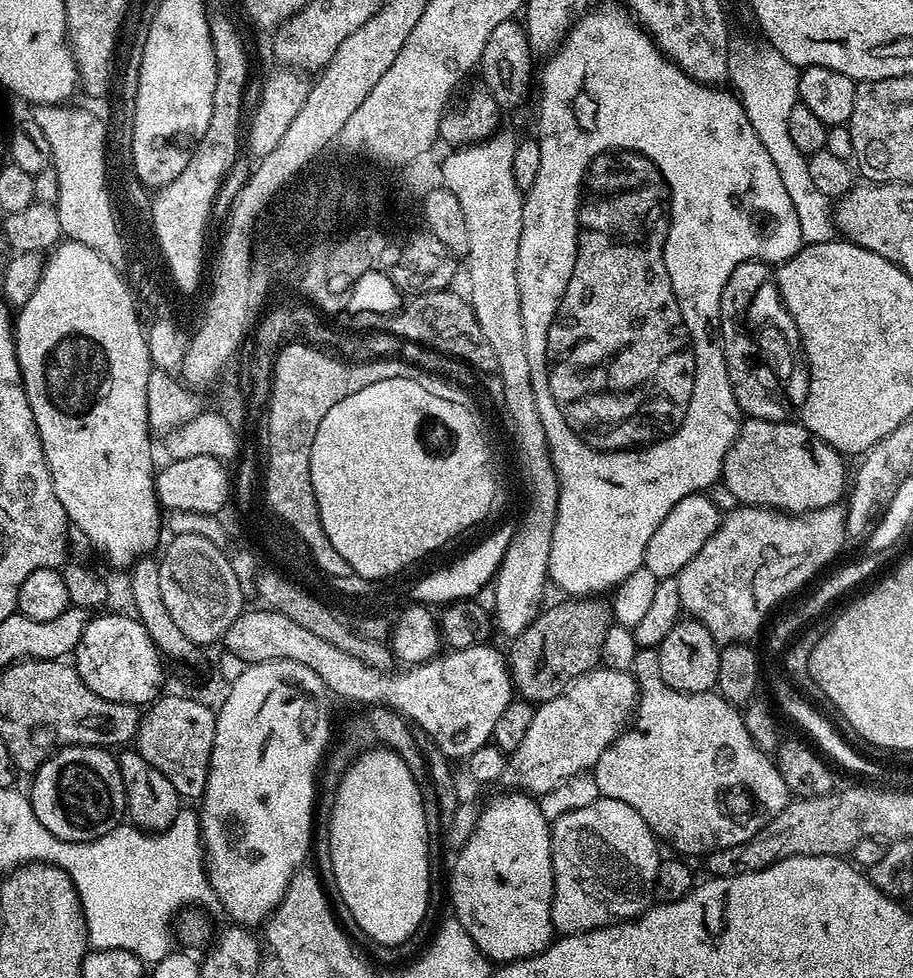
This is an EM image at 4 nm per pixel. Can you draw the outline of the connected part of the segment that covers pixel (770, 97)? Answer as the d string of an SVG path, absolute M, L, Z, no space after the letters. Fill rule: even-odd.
M748 40L731 49L728 62L728 76L733 84L731 87L738 93L740 105L746 110L746 118L750 118L754 134L758 134L758 142L766 146L766 154L770 154L778 170L778 178L782 178L786 186L786 195L794 205L794 214L798 214L798 226L802 230L804 244L830 242L838 236L830 198L818 190L810 175L808 157L790 139L790 110L794 110L800 99L801 69L786 62L786 58L782 58L782 54L778 54L771 44L759 43L753 44Z

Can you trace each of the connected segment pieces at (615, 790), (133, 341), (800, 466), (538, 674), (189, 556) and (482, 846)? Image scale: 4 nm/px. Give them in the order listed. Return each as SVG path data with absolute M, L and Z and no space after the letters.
M655 648L639 649L630 672L635 677L639 688L639 701L635 707L634 719L630 726L623 729L595 764L594 775L598 782L601 797L609 796L618 802L626 802L626 806L634 806L634 810L638 810L638 814L642 814L642 818L652 827L652 831L656 833L657 837L665 845L667 845L666 843L673 844L678 851L685 852L685 854L680 853L685 857L700 855L700 857L703 857L714 850L722 850L726 846L738 846L742 842L754 838L790 803L790 793L786 782L783 781L782 774L774 763L773 757L759 744L756 744L754 738L747 732L741 709L725 700L716 690L710 692L679 692L670 686L666 686L666 682L662 682L662 674L658 666L658 651Z
M61 242L47 257L44 275L40 277L34 294L30 294L30 302L23 304L19 309L20 317L17 315L14 320L18 366L22 374L26 398L34 414L34 422L38 426L38 438L46 454L46 466L54 482L54 492L58 494L58 502L62 502L62 510L66 510L69 525L75 531L77 528L114 567L124 568L124 570L131 569L140 557L147 557L152 552L150 550L160 536L160 526L162 530L162 518L160 522L162 509L156 494L156 477L154 467L152 468L151 438L153 437L150 435L147 416L147 382L154 367L148 353L148 337L145 329L140 329L140 320L136 317L135 303L137 304L137 301L134 299L133 289L126 283L117 265L107 261L94 249L71 242Z
M745 419L740 432L734 438L724 458L722 483L729 488L734 498L741 504L755 504L758 508L774 508L781 512L799 514L813 512L819 508L828 508L837 504L845 495L844 460L845 457L826 441L820 440L805 428L803 423L792 424L788 420L782 422L766 422L765 420Z
M568 598L562 604L553 608L545 607L540 615L532 621L521 636L511 641L512 656L510 652L510 671L512 682L519 699L528 701L533 706L539 706L552 700L569 683L584 673L596 668L601 663L602 642L612 624L612 612L609 605L600 601L600 598Z
M198 534L169 539L164 557L159 557L162 601L175 625L197 646L223 641L226 630L245 611L246 597L231 569L229 553Z
M512 790L509 796L496 796L483 807L477 820L476 829L472 836L466 841L464 848L455 853L456 865L452 868L452 877L448 880L448 896L452 899L452 908L455 919L462 922L466 934L474 938L478 950L493 962L511 962L514 960L525 960L527 956L536 956L543 952L554 939L552 926L552 830L550 821L543 816L539 803L525 791Z

